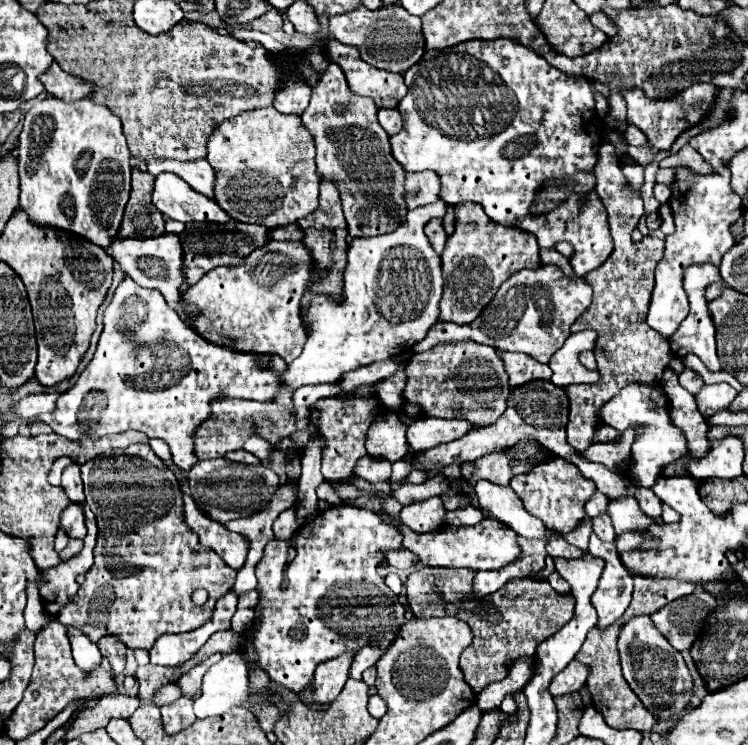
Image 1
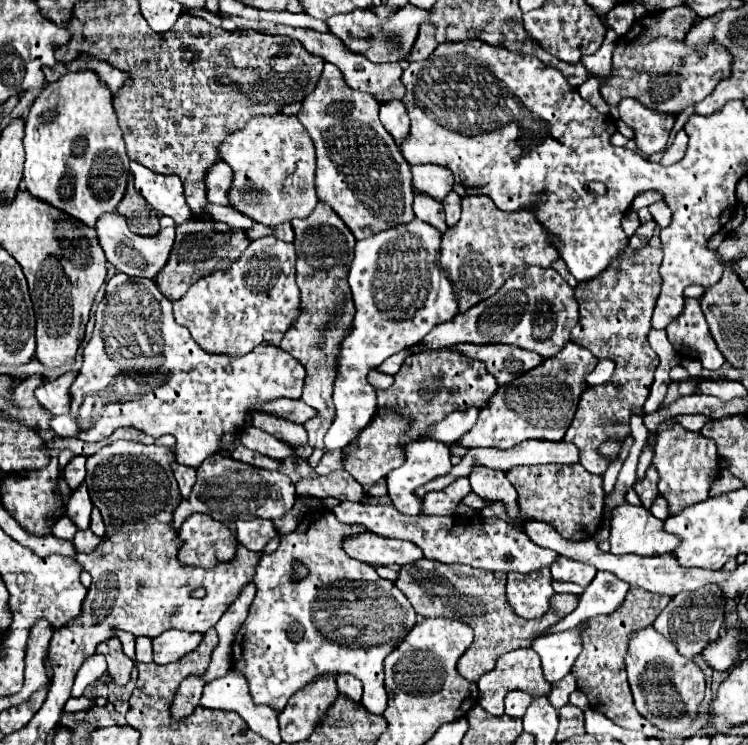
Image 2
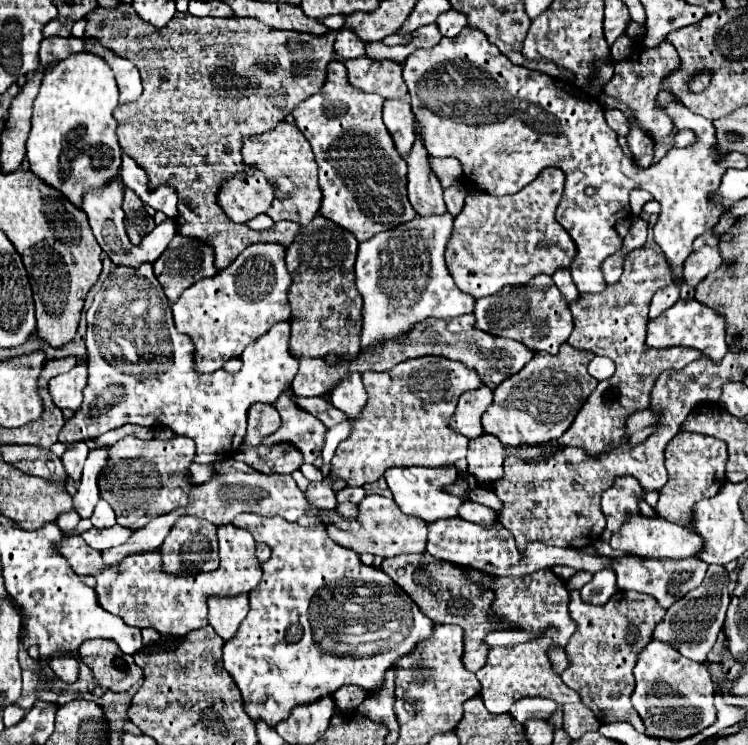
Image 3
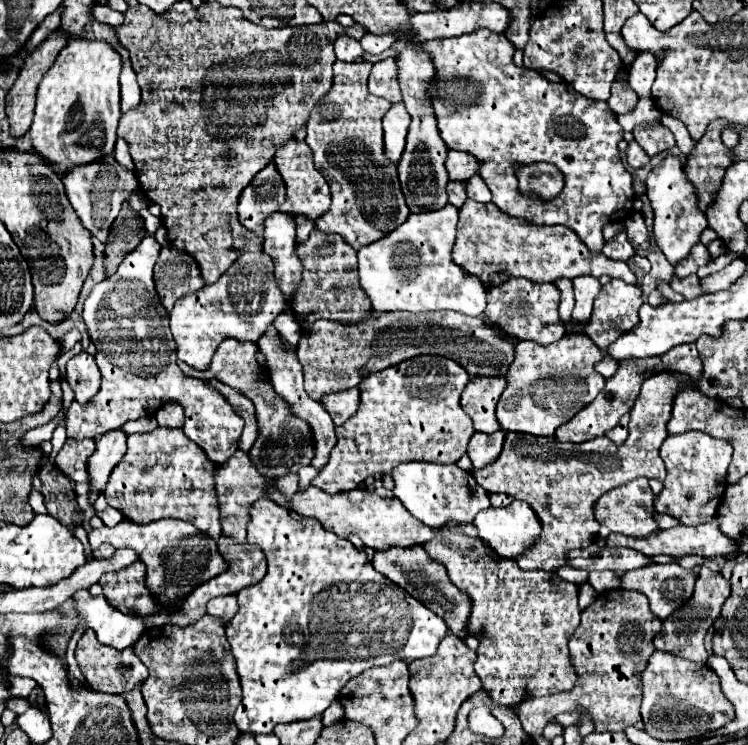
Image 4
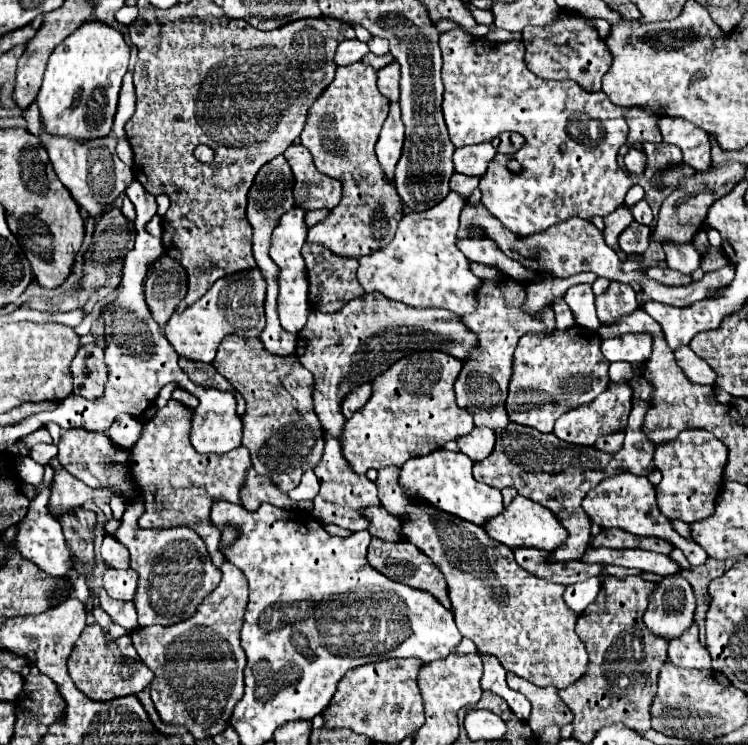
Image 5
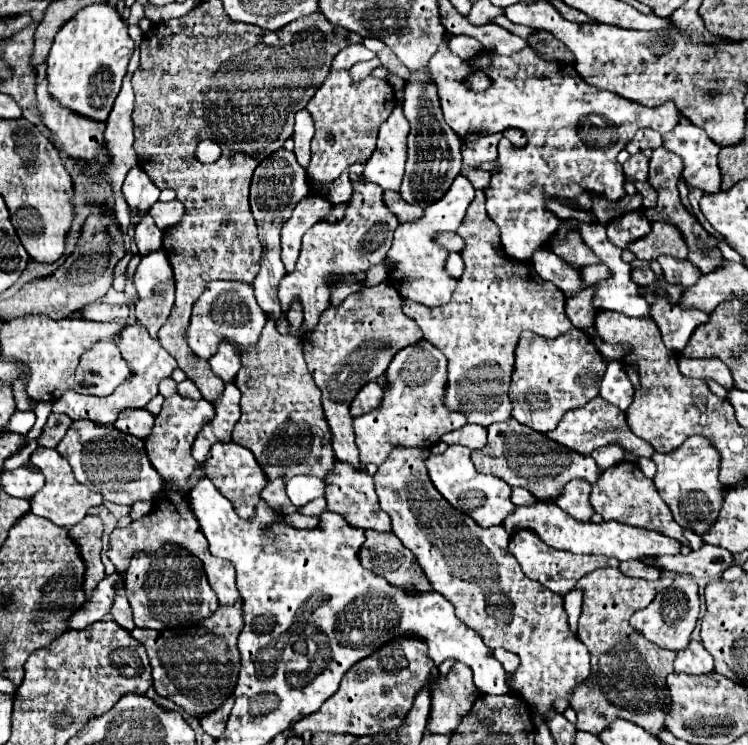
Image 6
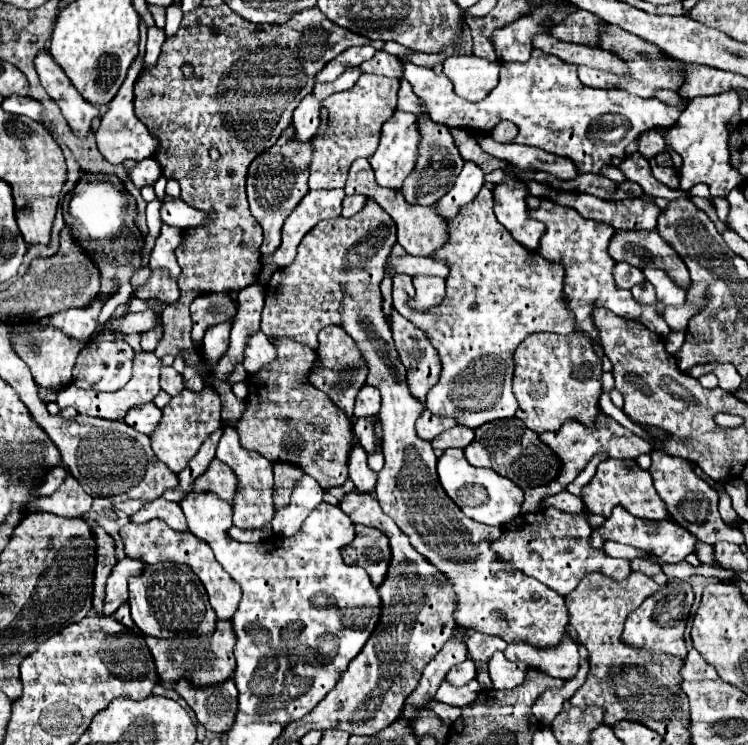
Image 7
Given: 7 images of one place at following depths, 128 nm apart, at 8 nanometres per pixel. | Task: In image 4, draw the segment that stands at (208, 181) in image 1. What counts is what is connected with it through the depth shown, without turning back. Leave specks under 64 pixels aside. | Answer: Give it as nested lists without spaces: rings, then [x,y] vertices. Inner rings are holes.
[[[268,164],[254,176],[252,184],[242,192],[238,204],[238,220],[258,238],[264,238],[264,220],[270,214],[278,212],[284,200],[286,184],[276,164]]]

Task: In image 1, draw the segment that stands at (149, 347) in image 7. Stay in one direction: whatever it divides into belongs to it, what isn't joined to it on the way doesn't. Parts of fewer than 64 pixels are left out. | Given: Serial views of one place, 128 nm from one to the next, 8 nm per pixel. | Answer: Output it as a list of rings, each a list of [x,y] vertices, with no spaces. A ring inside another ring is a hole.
[[[190,222],[186,224],[186,230],[180,232],[180,242],[184,250],[184,264],[182,272],[186,278],[186,284],[192,286],[196,284],[206,272],[218,268],[218,266],[234,266],[240,264],[242,258],[246,258],[254,248],[260,248],[264,244],[268,228],[260,224],[242,224],[242,222],[228,222],[224,226],[218,224],[200,224],[200,222]]]

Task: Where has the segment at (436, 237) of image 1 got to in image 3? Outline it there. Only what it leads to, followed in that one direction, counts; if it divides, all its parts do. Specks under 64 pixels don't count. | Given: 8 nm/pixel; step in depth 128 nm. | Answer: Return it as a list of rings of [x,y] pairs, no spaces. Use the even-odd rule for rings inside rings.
[[[416,122],[416,142],[406,158],[408,162],[408,200],[418,216],[444,214],[446,204],[442,200],[442,184],[430,168],[430,156],[420,136],[420,124]]]

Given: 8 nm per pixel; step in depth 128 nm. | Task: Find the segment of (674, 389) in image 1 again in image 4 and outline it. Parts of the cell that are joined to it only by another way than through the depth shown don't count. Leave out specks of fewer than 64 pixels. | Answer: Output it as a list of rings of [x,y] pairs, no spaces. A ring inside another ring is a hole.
[[[692,430],[676,436],[668,436],[660,448],[660,458],[666,464],[666,480],[662,492],[654,498],[654,508],[660,514],[670,514],[686,526],[708,522],[726,490],[726,468],[730,464],[732,446],[724,440],[712,438],[704,432]]]

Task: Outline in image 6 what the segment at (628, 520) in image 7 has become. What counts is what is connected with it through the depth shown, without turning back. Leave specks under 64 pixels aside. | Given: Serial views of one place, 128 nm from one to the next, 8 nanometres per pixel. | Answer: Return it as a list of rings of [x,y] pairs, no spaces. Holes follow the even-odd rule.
[[[536,502],[532,506],[518,506],[516,512],[512,512],[508,520],[504,520],[504,528],[508,528],[508,532],[514,532],[516,528],[532,528],[552,548],[570,550],[576,554],[602,554],[602,556],[612,556],[618,560],[676,555],[682,550],[682,544],[678,540],[654,532],[654,530],[626,526],[622,522],[602,522],[602,524],[586,522],[584,524],[584,522],[572,520],[554,502]]]

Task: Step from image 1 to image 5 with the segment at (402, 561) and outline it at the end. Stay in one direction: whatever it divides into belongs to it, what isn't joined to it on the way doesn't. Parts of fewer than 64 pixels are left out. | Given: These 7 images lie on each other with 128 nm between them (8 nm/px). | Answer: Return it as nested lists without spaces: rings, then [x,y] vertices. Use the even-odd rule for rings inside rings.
[[[382,506],[368,508],[368,512],[364,512],[364,516],[368,516],[368,520],[372,520],[372,528],[368,530],[372,536],[378,536],[382,540],[404,540],[400,520],[396,520],[396,516],[388,514]]]

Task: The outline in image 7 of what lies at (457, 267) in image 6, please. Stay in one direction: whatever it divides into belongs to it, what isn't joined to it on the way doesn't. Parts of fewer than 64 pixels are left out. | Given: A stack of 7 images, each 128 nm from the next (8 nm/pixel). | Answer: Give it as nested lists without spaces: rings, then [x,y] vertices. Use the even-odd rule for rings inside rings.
[[[406,255],[404,257],[393,257],[387,261],[389,265],[390,275],[394,277],[396,274],[410,274],[410,276],[448,276],[448,266],[444,262],[432,260],[428,257],[418,257]]]

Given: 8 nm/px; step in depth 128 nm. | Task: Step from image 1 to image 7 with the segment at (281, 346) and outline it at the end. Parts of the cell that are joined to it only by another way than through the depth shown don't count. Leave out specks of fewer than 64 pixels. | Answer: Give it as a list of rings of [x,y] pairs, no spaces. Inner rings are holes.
[[[208,294],[198,296],[190,304],[194,328],[192,328],[192,340],[202,342],[204,330],[212,324],[218,324],[220,320],[228,320],[228,316],[236,314],[236,308],[232,308],[228,294]],[[262,332],[252,336],[252,344],[248,344],[248,352],[246,352],[246,372],[248,372],[248,376],[260,372],[274,358],[276,358],[276,346],[266,336]]]

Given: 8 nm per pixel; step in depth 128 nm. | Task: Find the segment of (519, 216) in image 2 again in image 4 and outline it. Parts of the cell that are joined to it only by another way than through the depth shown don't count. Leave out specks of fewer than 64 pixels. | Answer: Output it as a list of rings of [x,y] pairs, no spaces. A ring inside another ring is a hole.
[[[518,164],[518,182],[522,192],[540,192],[542,200],[551,200],[564,187],[564,176],[552,164]],[[470,198],[460,208],[452,258],[456,258],[456,264],[462,268],[468,268],[468,272],[480,276],[486,288],[508,280],[508,276],[520,276],[532,282],[556,282],[558,278],[572,280],[586,274],[596,278],[606,274],[628,284],[636,284],[638,280],[626,262],[610,260],[604,252],[592,252],[580,236],[566,226],[536,228],[532,224],[524,224],[522,220],[512,220],[512,216],[504,216],[504,212],[500,212],[492,202],[480,204]]]

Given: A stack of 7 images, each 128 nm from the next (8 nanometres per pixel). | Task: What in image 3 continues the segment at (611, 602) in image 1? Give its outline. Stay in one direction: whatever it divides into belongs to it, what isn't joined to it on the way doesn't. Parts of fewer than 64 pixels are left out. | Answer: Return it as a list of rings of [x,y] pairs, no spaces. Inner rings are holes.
[[[606,570],[606,572],[598,572],[594,574],[592,582],[588,582],[582,590],[580,590],[580,596],[584,602],[588,604],[606,604],[608,598],[616,592],[616,576],[614,576],[614,570]],[[492,631],[484,639],[489,646],[512,646],[514,644],[528,642],[533,640],[536,635],[530,632],[514,632],[514,631]]]

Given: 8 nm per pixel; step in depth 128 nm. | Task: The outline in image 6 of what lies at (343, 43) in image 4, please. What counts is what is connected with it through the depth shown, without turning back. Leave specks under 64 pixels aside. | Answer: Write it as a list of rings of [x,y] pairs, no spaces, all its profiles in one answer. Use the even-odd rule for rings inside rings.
[[[352,44],[344,50],[338,52],[338,56],[334,58],[332,66],[330,66],[330,72],[338,72],[338,70],[348,70],[350,66],[354,66],[356,62],[360,60],[372,60],[376,54],[370,52],[364,44]]]

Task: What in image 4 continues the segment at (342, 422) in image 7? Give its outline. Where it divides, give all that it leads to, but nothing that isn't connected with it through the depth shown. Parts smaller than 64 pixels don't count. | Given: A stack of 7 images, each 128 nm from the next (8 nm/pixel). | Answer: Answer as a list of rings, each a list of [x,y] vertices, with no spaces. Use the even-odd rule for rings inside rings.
[[[226,338],[220,344],[220,348],[216,350],[216,354],[206,370],[194,370],[192,366],[186,366],[184,362],[180,362],[180,368],[194,378],[218,378],[218,380],[226,382],[228,386],[236,388],[238,392],[242,392],[246,398],[250,398],[256,408],[259,427],[258,440],[254,442],[254,446],[250,450],[252,464],[256,464],[256,470],[260,474],[270,476],[270,478],[296,474],[302,466],[308,466],[314,458],[312,428],[306,420],[298,418],[292,412],[290,404],[282,396],[276,394],[276,390],[272,388],[272,382],[260,370],[260,364],[256,360],[256,348],[258,348],[258,344]],[[262,436],[266,436],[266,440]],[[266,472],[286,472],[286,474],[266,474]]]

